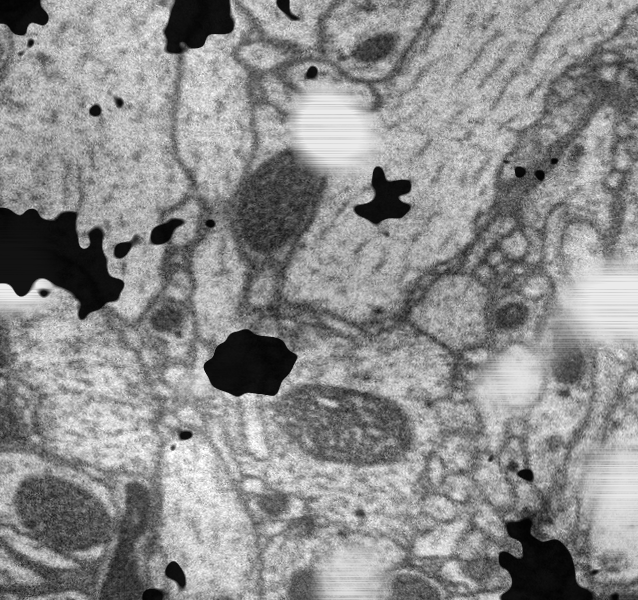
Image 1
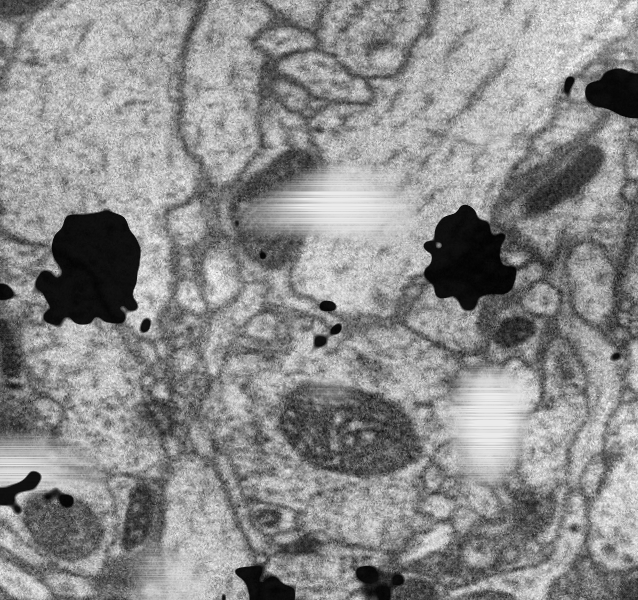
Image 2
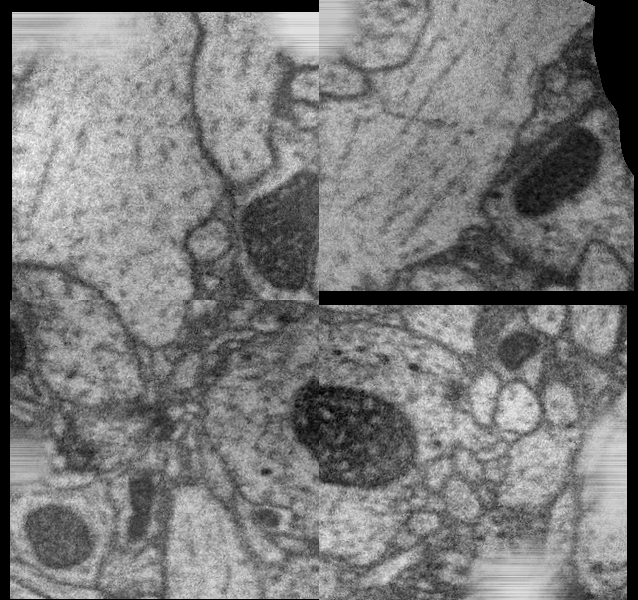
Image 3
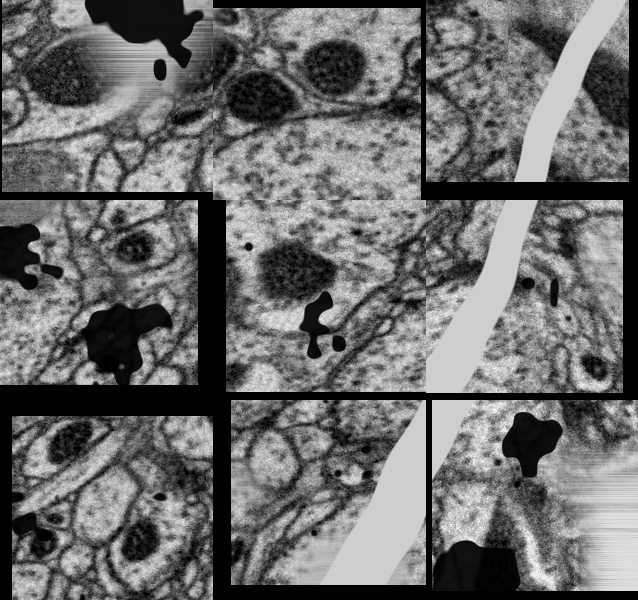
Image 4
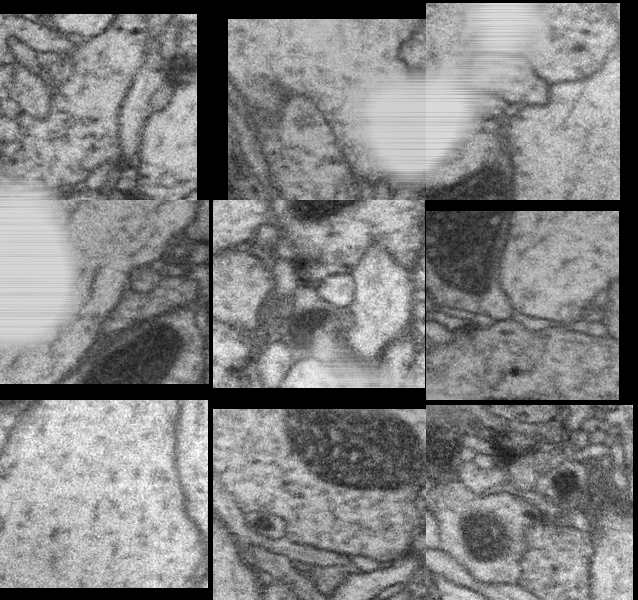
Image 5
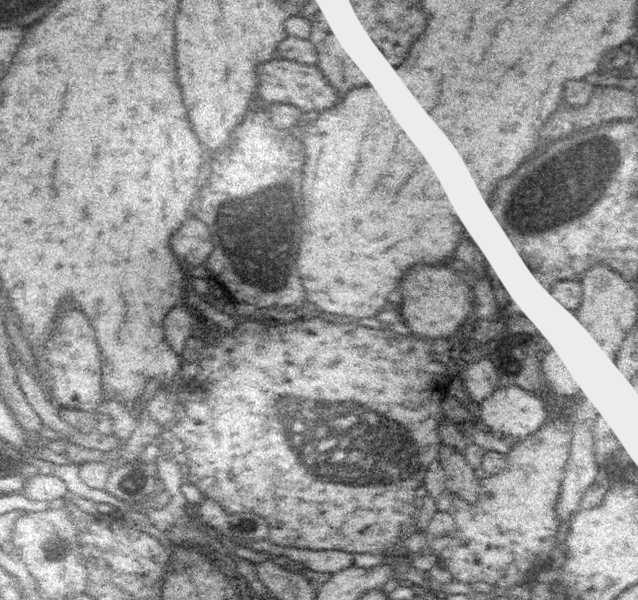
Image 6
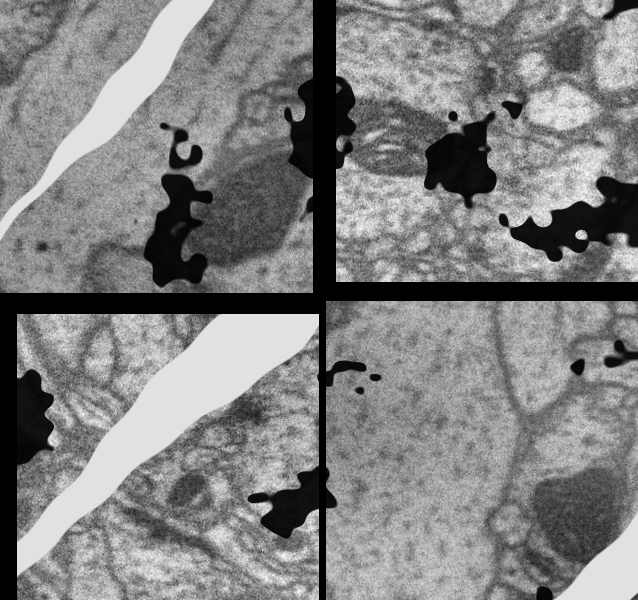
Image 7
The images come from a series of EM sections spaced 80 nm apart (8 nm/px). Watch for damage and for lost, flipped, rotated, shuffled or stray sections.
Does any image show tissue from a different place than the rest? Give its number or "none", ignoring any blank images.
4

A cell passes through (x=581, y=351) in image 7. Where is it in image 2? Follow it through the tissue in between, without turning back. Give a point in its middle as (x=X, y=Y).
(x=324, y=76)

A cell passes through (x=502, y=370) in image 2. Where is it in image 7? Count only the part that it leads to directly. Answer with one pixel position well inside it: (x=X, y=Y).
(x=560, y=106)

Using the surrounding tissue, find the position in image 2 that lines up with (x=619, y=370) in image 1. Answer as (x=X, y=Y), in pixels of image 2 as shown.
(x=614, y=381)

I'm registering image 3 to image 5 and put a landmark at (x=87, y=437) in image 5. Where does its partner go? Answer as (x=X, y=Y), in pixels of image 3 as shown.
(x=110, y=63)

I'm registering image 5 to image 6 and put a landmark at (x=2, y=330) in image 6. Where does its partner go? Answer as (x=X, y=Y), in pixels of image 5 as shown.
(x=244, y=137)

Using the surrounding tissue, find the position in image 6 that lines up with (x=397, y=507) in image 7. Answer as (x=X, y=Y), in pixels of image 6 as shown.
(x=87, y=226)

